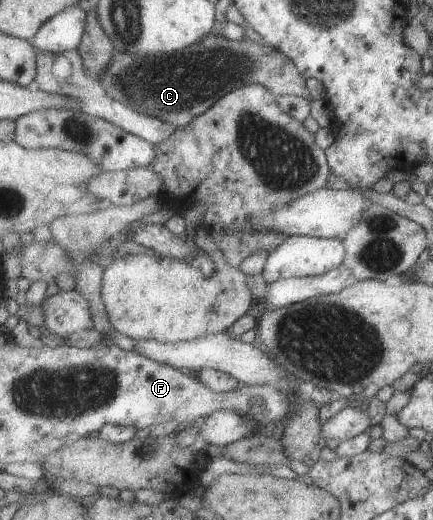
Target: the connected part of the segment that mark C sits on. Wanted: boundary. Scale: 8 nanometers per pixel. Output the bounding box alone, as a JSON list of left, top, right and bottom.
[99,33,336,129]

